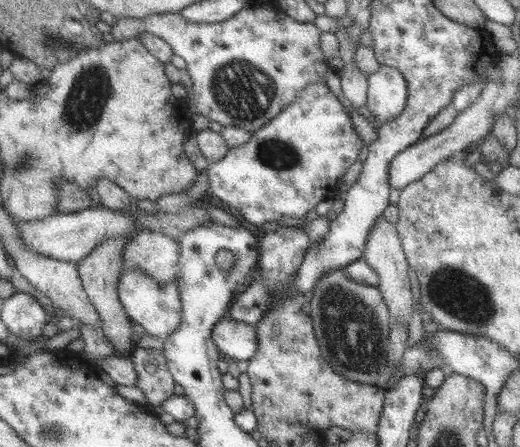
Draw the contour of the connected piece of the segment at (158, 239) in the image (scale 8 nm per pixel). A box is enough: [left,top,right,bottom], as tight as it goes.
[123,228,180,283]

